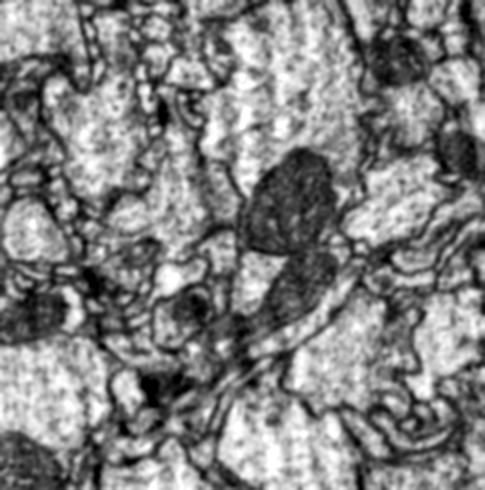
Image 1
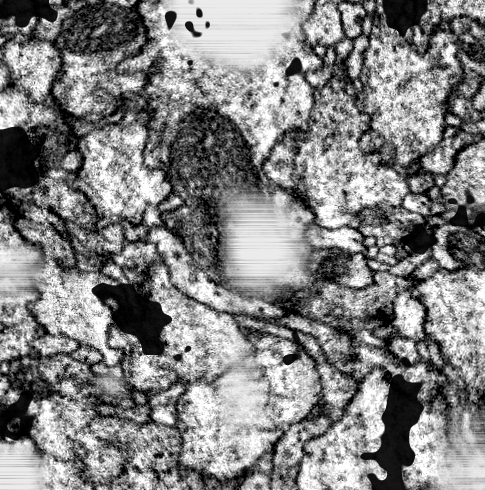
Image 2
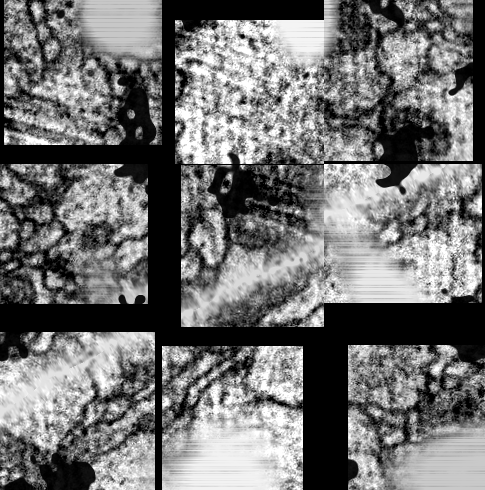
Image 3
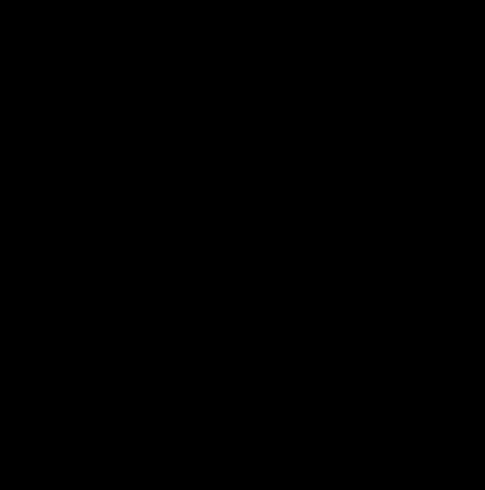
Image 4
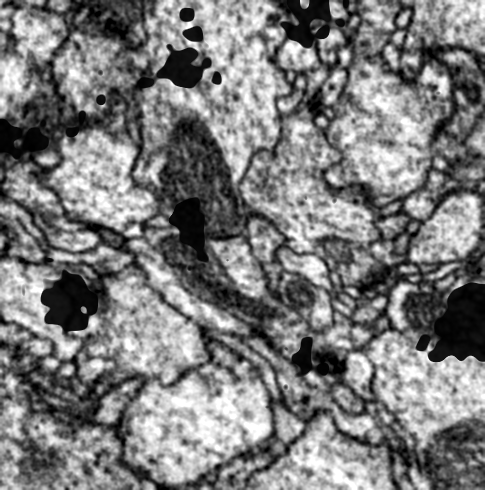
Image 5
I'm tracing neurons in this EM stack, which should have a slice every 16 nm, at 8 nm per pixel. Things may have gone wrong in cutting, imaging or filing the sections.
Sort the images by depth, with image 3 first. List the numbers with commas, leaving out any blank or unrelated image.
3, 2, 5, 1

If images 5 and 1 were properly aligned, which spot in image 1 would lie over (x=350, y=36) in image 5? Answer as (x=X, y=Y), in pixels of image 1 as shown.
(x=136, y=50)

